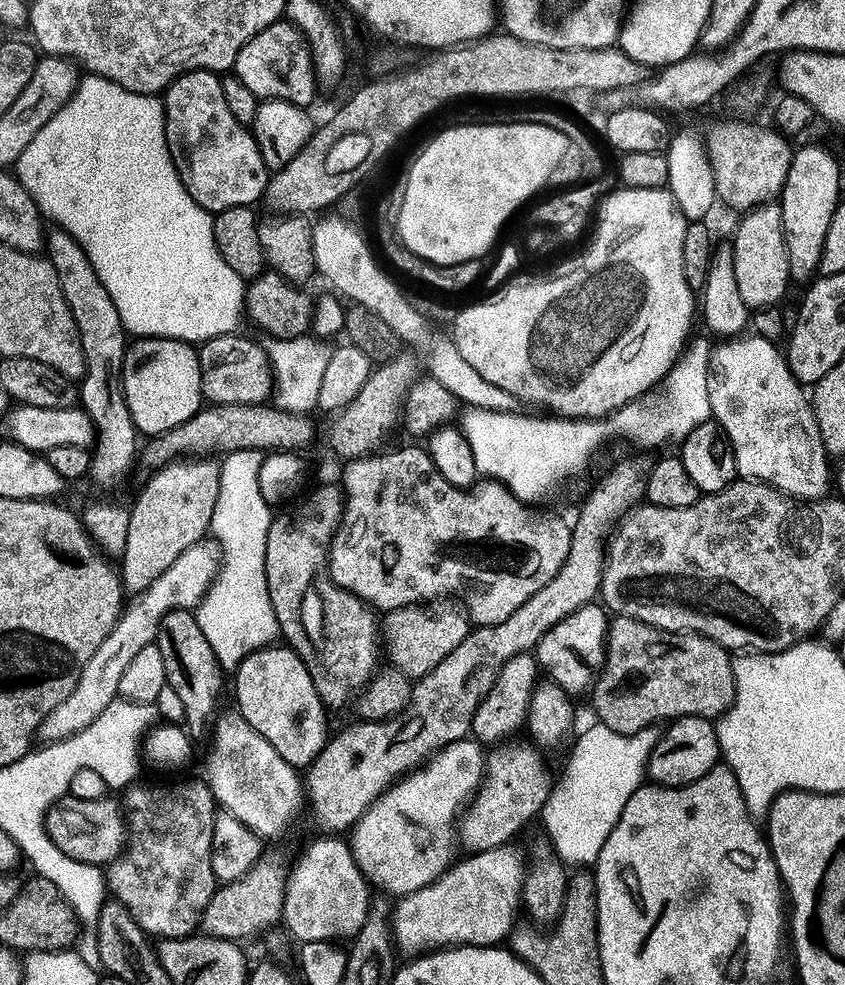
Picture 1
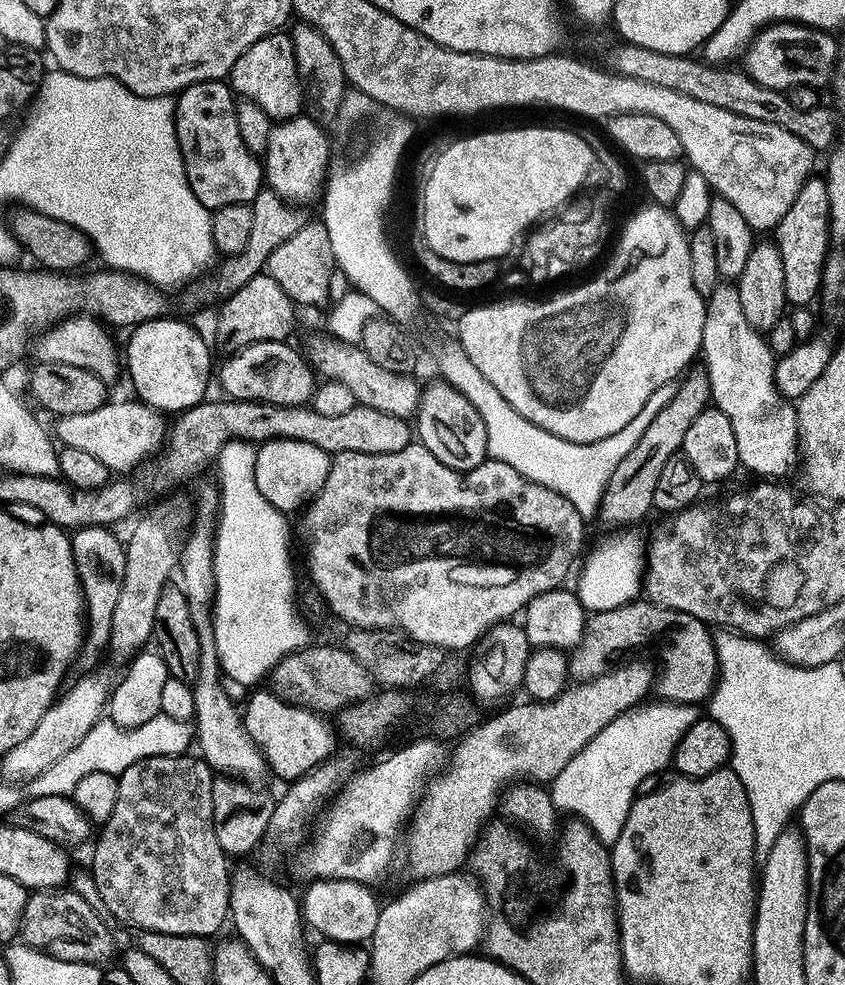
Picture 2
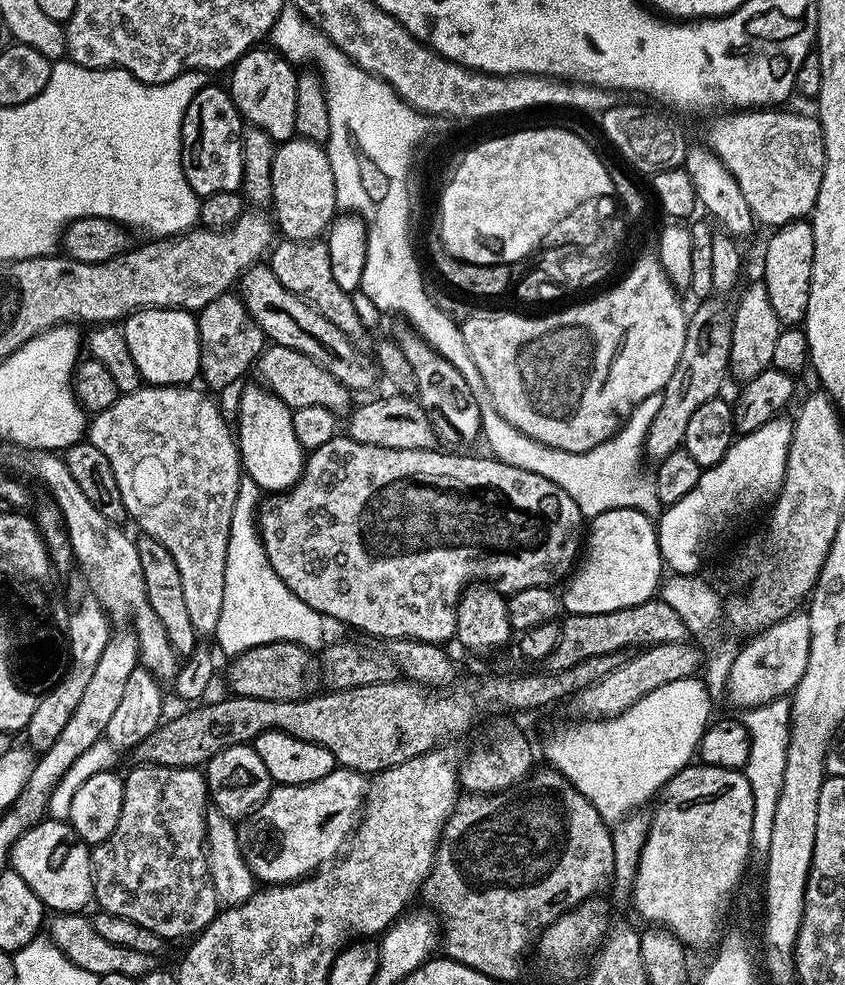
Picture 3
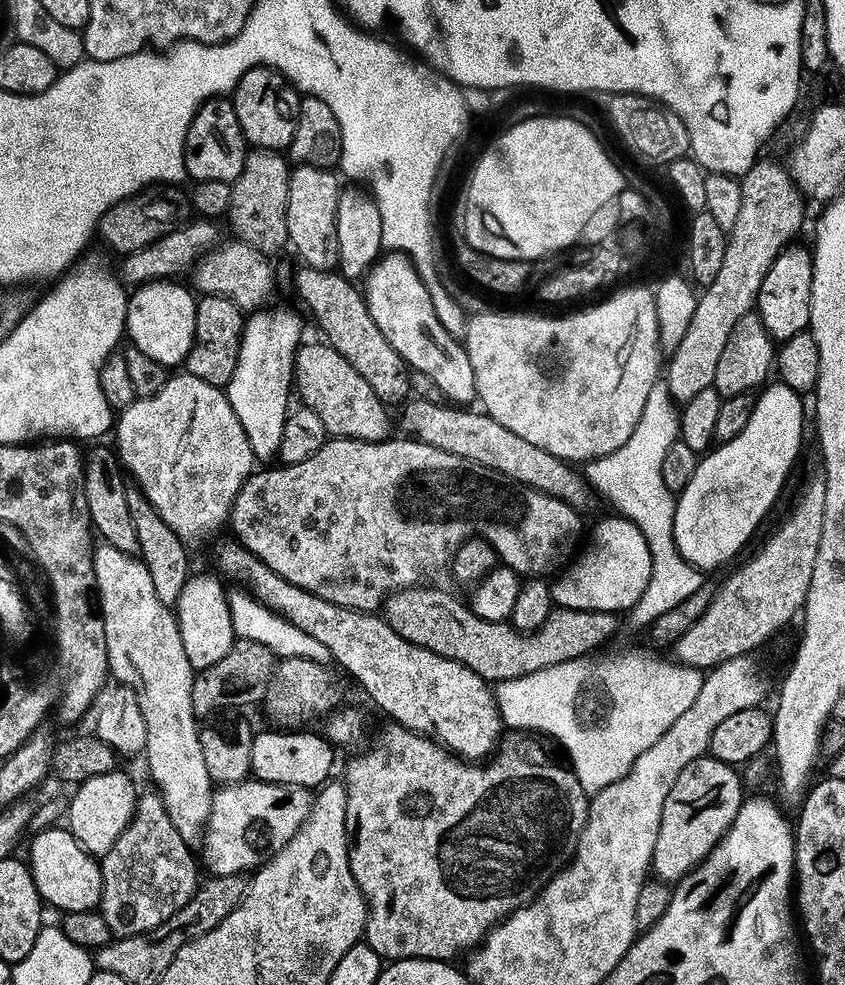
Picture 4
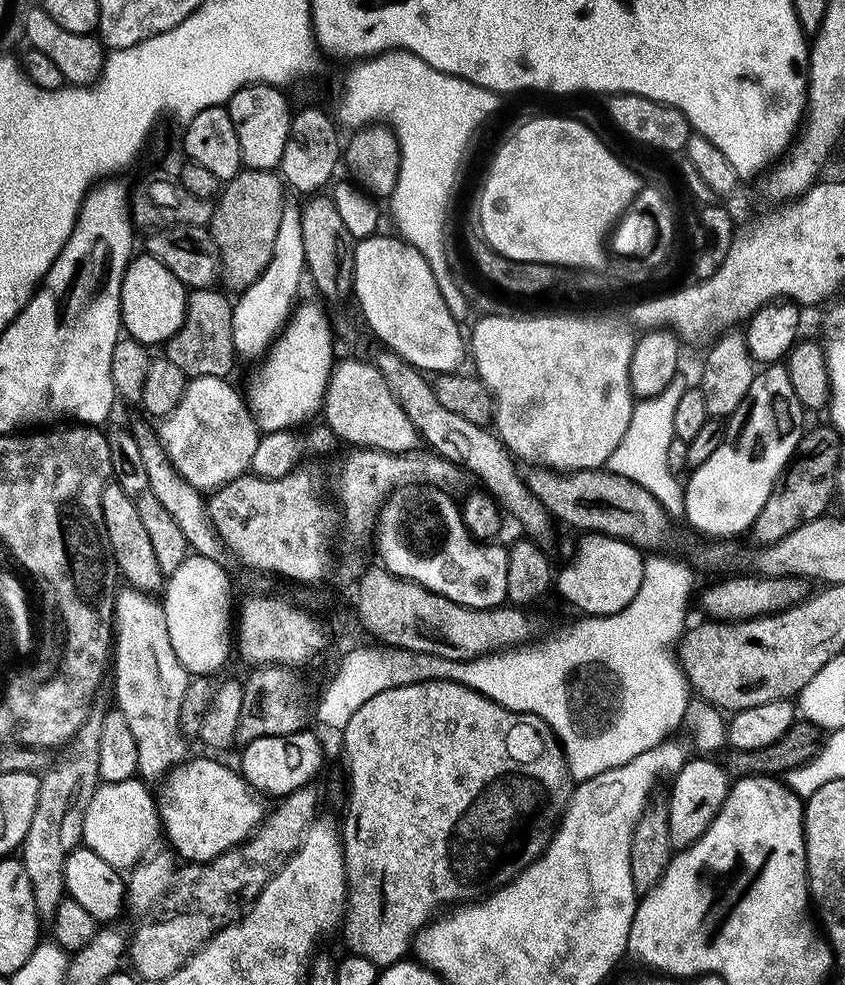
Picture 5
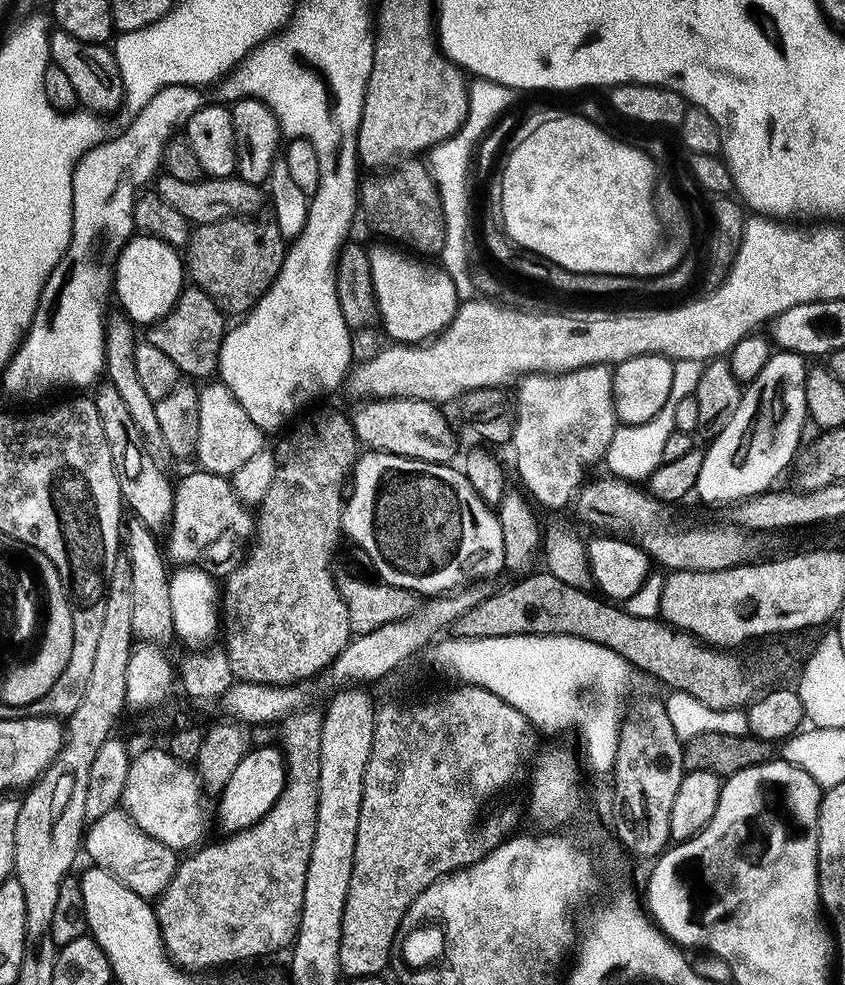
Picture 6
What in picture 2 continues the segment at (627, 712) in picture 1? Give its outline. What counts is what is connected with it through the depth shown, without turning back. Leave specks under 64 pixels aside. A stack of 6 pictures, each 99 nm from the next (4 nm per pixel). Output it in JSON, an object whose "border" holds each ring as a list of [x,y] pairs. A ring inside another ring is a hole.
{"border":[[[637,598],[631,604],[623,604],[614,610],[593,612],[585,619],[584,635],[568,656],[568,675],[576,682],[593,680],[609,671],[615,652],[628,652],[643,644],[653,644],[660,651],[660,660],[664,663],[658,668],[654,680],[654,692],[660,695],[657,697],[661,701],[693,706],[707,701],[720,674],[716,644],[709,625],[685,612],[649,604],[644,598]]]}

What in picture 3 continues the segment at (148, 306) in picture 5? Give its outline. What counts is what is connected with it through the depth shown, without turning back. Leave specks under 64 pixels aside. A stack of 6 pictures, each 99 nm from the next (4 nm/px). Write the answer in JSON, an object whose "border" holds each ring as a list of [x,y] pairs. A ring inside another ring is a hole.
{"border":[[[137,308],[122,324],[124,341],[141,377],[152,386],[188,386],[200,375],[196,316],[187,308]]]}

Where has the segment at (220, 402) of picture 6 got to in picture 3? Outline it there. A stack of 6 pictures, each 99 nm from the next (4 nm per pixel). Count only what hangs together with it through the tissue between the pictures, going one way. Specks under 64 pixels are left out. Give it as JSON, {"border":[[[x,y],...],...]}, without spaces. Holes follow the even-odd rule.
{"border":[[[142,386],[137,392],[121,395],[105,412],[95,413],[86,436],[110,458],[110,466],[114,466],[114,476],[118,478],[118,490],[122,490],[125,513],[174,554],[186,590],[186,610],[197,633],[212,634],[222,610],[228,539],[242,465],[233,425],[224,421],[219,406],[204,392],[199,392],[196,386]]]}

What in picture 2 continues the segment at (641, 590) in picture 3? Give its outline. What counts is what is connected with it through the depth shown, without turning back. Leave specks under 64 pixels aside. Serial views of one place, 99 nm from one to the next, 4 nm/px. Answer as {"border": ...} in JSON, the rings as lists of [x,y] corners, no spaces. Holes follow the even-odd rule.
{"border":[[[612,530],[592,548],[588,557],[585,555],[584,569],[580,572],[580,581],[574,585],[576,599],[589,613],[602,610],[614,610],[623,604],[631,604],[642,592],[642,549],[645,537],[640,537],[636,530]]]}

